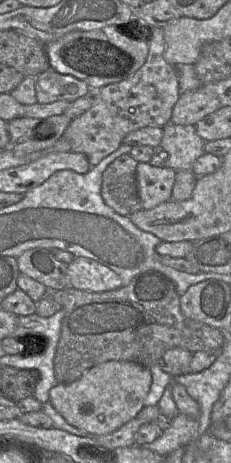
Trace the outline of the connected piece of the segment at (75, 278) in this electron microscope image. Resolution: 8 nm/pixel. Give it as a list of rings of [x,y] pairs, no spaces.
[[[75,257],[67,264],[69,287],[83,291],[105,292],[123,287],[121,278],[109,267],[86,257]]]

